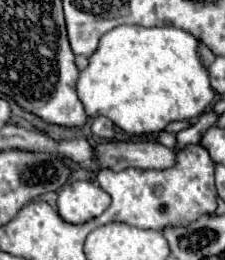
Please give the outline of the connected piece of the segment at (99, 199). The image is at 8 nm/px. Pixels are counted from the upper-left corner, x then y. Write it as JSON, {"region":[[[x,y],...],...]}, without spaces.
{"region":[[[75,180],[61,188],[57,198],[57,212],[71,224],[83,224],[101,216],[109,204],[111,198],[107,192],[103,192],[101,186],[89,180]]]}

